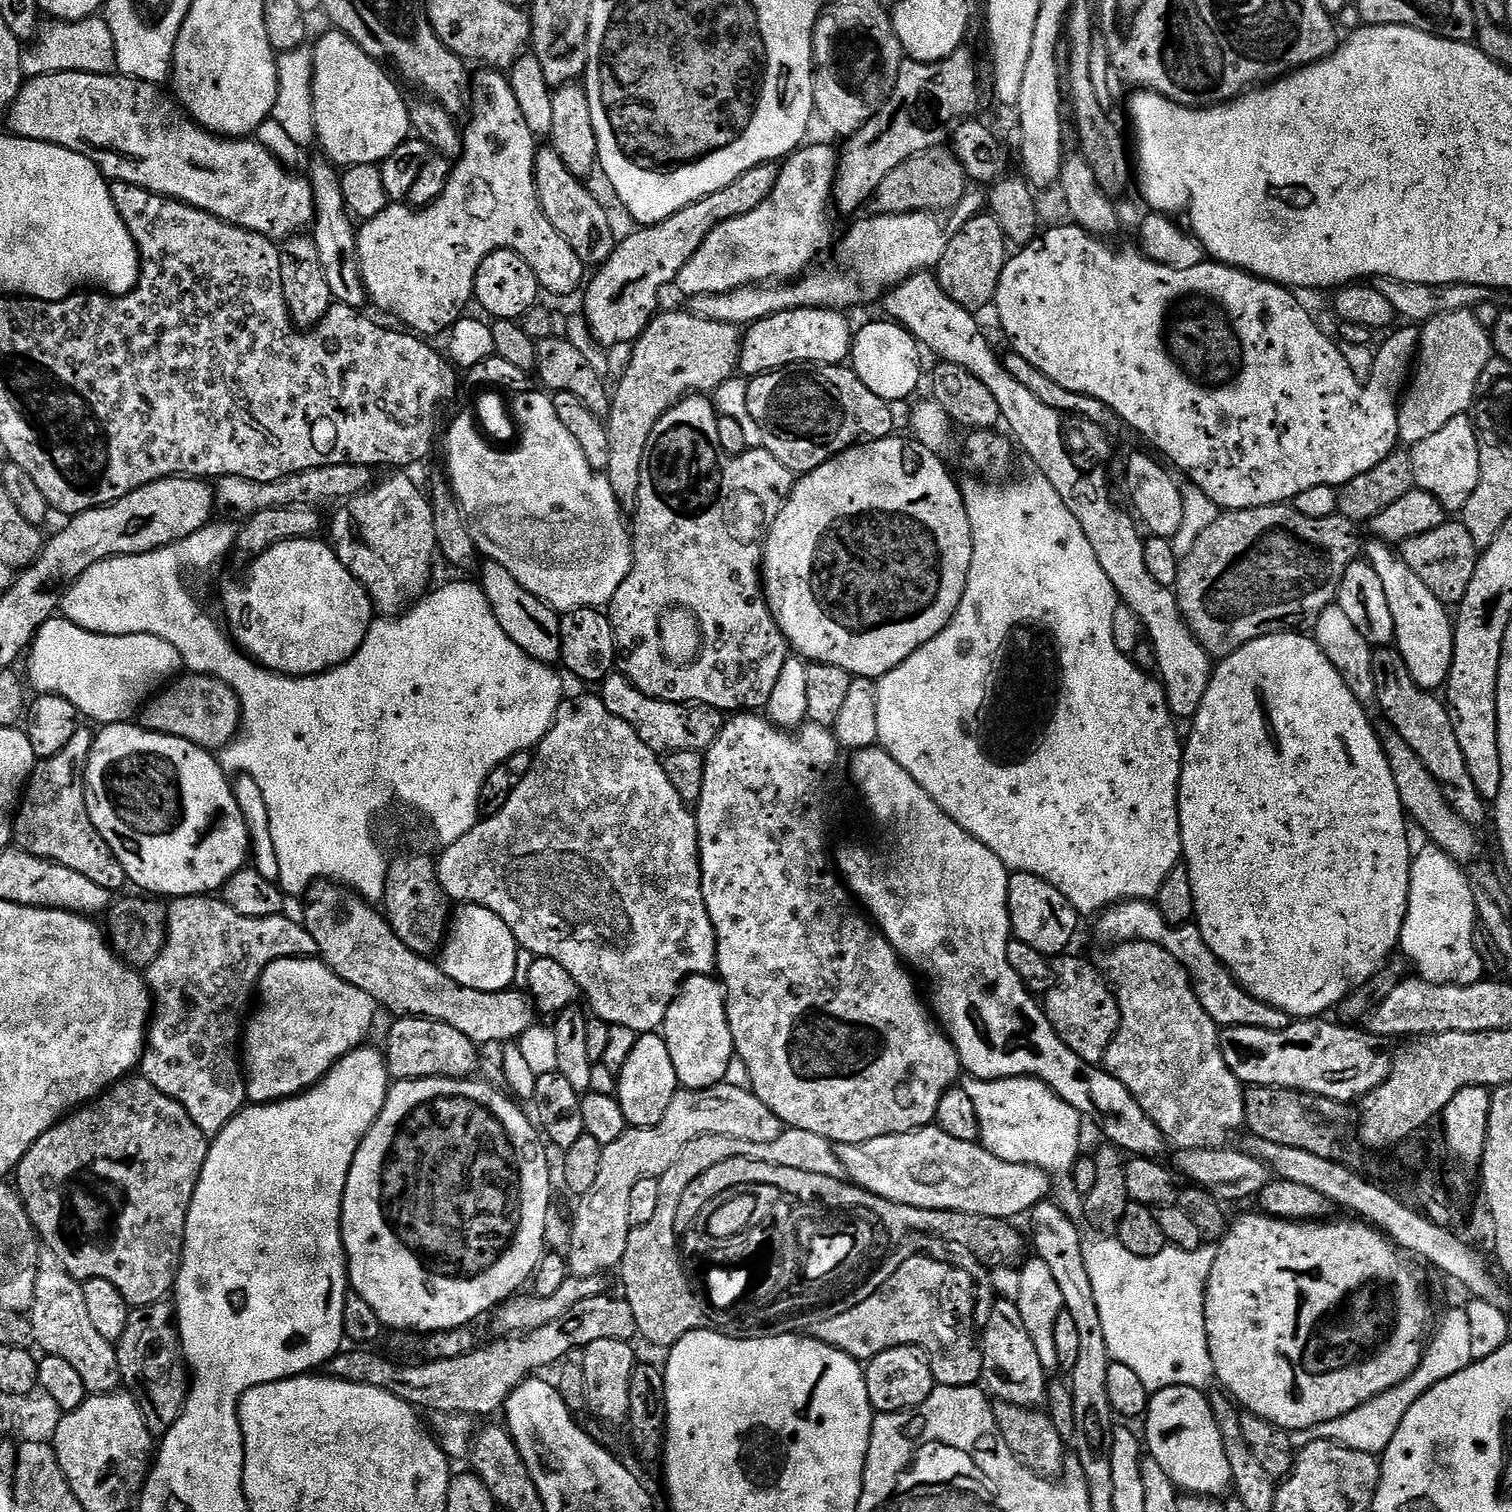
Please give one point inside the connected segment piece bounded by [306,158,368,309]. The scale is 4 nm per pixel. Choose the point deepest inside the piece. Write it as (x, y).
(335, 236)

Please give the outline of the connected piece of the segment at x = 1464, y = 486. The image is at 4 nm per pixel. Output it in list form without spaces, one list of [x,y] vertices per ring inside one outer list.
[[[1467,415],[1454,418],[1446,422],[1438,434],[1430,434],[1430,438],[1422,438],[1422,442],[1411,445],[1410,455],[1414,462],[1416,487],[1426,494],[1434,494],[1449,513],[1459,513],[1466,506],[1470,494],[1474,494],[1474,486],[1478,486],[1480,477],[1475,423]]]

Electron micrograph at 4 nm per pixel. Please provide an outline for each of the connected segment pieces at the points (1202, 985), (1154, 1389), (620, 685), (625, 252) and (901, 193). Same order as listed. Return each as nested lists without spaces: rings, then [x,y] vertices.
[[[1121,900],[1120,903],[1105,908],[1095,921],[1100,936],[1107,942],[1123,942],[1140,940],[1161,945],[1180,965],[1187,970],[1191,978],[1195,996],[1202,1008],[1210,1014],[1210,1018],[1221,1029],[1250,1026],[1262,1030],[1286,1030],[1290,1022],[1289,1016],[1282,1010],[1270,1006],[1266,1002],[1256,1000],[1237,982],[1228,968],[1217,958],[1206,945],[1201,931],[1194,924],[1168,924],[1155,903],[1147,900]]]
[[[1088,1230],[1080,1237],[1082,1242],[1082,1258],[1086,1266],[1086,1274],[1090,1274],[1090,1286],[1094,1286],[1094,1302],[1098,1302],[1098,1315],[1102,1318],[1103,1337],[1106,1338],[1106,1350],[1109,1351],[1109,1358],[1112,1362],[1126,1366],[1129,1370],[1134,1370],[1138,1374],[1138,1379],[1142,1381],[1142,1386],[1146,1386],[1149,1394],[1155,1394],[1166,1390],[1170,1386],[1190,1386],[1201,1390],[1208,1390],[1213,1387],[1216,1371],[1210,1358],[1208,1349],[1208,1339],[1206,1338],[1206,1310],[1204,1309],[1204,1299],[1206,1298],[1206,1286],[1210,1278],[1210,1270],[1214,1266],[1216,1248],[1212,1246],[1201,1246],[1198,1250],[1187,1252],[1181,1248],[1165,1246],[1156,1256],[1142,1258],[1138,1254],[1130,1254],[1126,1246],[1122,1246],[1119,1240],[1108,1234],[1101,1234],[1096,1230]]]
[[[613,674],[605,678],[599,685],[598,695],[601,702],[606,706],[606,710],[610,710],[610,714],[614,714],[614,718],[622,718],[622,722],[629,724],[642,738],[642,742],[646,742],[646,746],[651,752],[657,754],[681,752],[682,750],[703,753],[716,741],[718,734],[724,728],[725,713],[718,711],[716,708],[702,704],[675,704],[674,702],[648,697],[623,674]]]
[[[775,163],[759,164],[754,166],[754,170],[746,170],[746,174],[734,178],[734,182],[730,182],[730,186],[726,186],[722,190],[678,210],[678,214],[670,214],[670,218],[666,218],[657,224],[637,227],[635,229],[637,232],[630,233],[625,240],[623,237],[617,243],[616,249],[610,254],[606,263],[595,269],[596,277],[593,280],[591,277],[587,281],[582,292],[582,297],[584,296],[582,315],[590,326],[597,345],[601,349],[609,350],[608,348],[616,348],[619,344],[628,346],[635,342],[646,330],[646,326],[652,321],[652,317],[661,311],[660,291],[667,284],[671,285],[675,281],[676,275],[680,273],[682,266],[686,266],[686,262],[690,262],[690,258],[694,256],[698,246],[722,222],[726,222],[735,216],[750,214],[750,210],[758,210],[758,206],[762,206],[762,202],[766,202],[766,198],[770,198],[779,177],[780,168]]]
[[[941,146],[931,148],[922,154],[914,154],[890,170],[886,178],[878,186],[874,197],[874,204],[877,204],[881,213],[889,216],[900,216],[903,212],[935,212],[939,213],[940,208],[955,209],[960,203],[965,192],[969,191],[970,181],[964,173],[962,162],[956,157],[951,147]]]

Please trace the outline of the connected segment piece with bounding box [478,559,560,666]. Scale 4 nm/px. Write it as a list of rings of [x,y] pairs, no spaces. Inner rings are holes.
[[[485,559],[483,564],[479,569],[478,583],[494,610],[494,618],[498,618],[498,626],[506,630],[506,638],[540,664],[555,665],[560,658],[560,616],[549,604],[544,604],[530,594],[530,590],[523,588],[518,578],[506,570],[506,566],[489,559]]]

